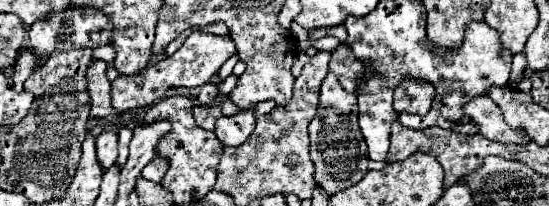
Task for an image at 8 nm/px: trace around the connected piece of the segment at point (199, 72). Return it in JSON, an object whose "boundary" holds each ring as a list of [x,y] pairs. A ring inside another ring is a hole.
{"boundary":[[[192,32],[186,42],[172,54],[162,60],[156,60],[146,68],[146,74],[134,74],[134,76],[118,76],[112,82],[112,108],[122,114],[124,110],[130,108],[148,108],[150,104],[156,104],[166,96],[168,88],[174,86],[186,86],[186,88],[196,88],[206,84],[218,70],[220,66],[234,54],[234,42],[230,36],[216,36],[216,34],[206,34],[206,32]]]}

